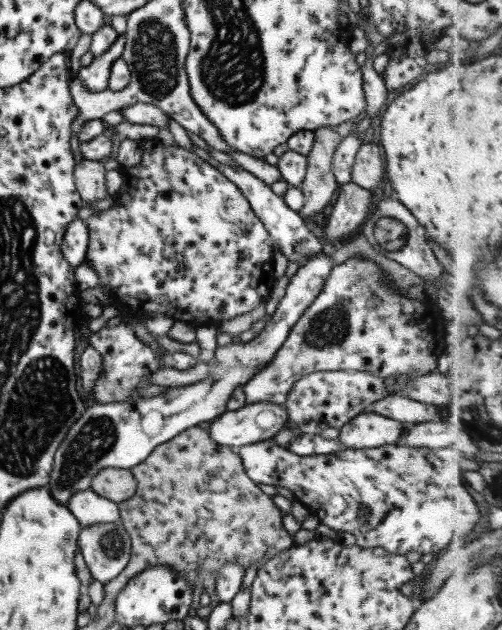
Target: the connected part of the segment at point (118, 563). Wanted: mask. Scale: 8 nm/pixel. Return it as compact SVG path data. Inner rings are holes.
M118 520L81 527L77 534L82 561L90 577L101 584L114 579L126 567L130 547L130 538Z

